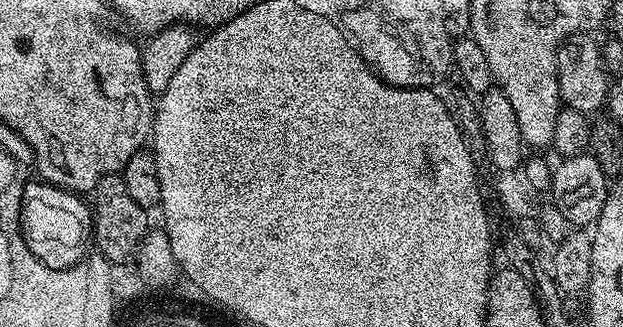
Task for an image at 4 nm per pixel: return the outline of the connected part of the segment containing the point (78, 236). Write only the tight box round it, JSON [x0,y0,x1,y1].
[20,181,92,269]

